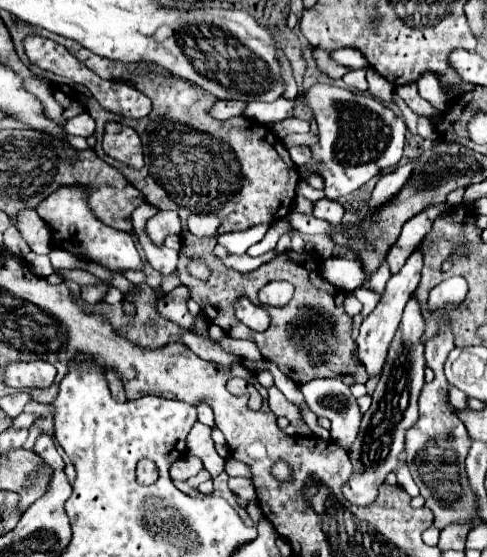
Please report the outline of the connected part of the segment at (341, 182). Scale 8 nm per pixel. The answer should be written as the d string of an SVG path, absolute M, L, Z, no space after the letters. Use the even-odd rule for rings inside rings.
M317 83L311 87L309 93L295 101L287 101L281 97L273 103L247 103L247 107L243 109L243 117L261 123L273 123L281 121L285 111L293 109L299 103L309 105L317 117L319 143L311 149L311 159L307 163L325 163L327 199L349 195L361 185L365 185L375 173L383 173L385 169L391 169L399 163L407 133L407 125L403 123L403 119L399 119L389 107L375 101L373 97L357 95L349 89Z

